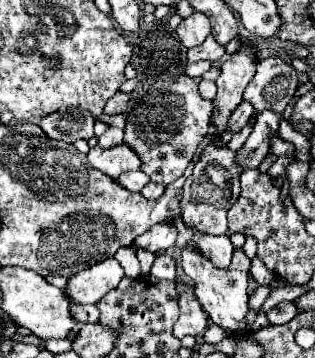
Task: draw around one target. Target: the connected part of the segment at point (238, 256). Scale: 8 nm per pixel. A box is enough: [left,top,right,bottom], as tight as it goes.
[181,244,251,338]

